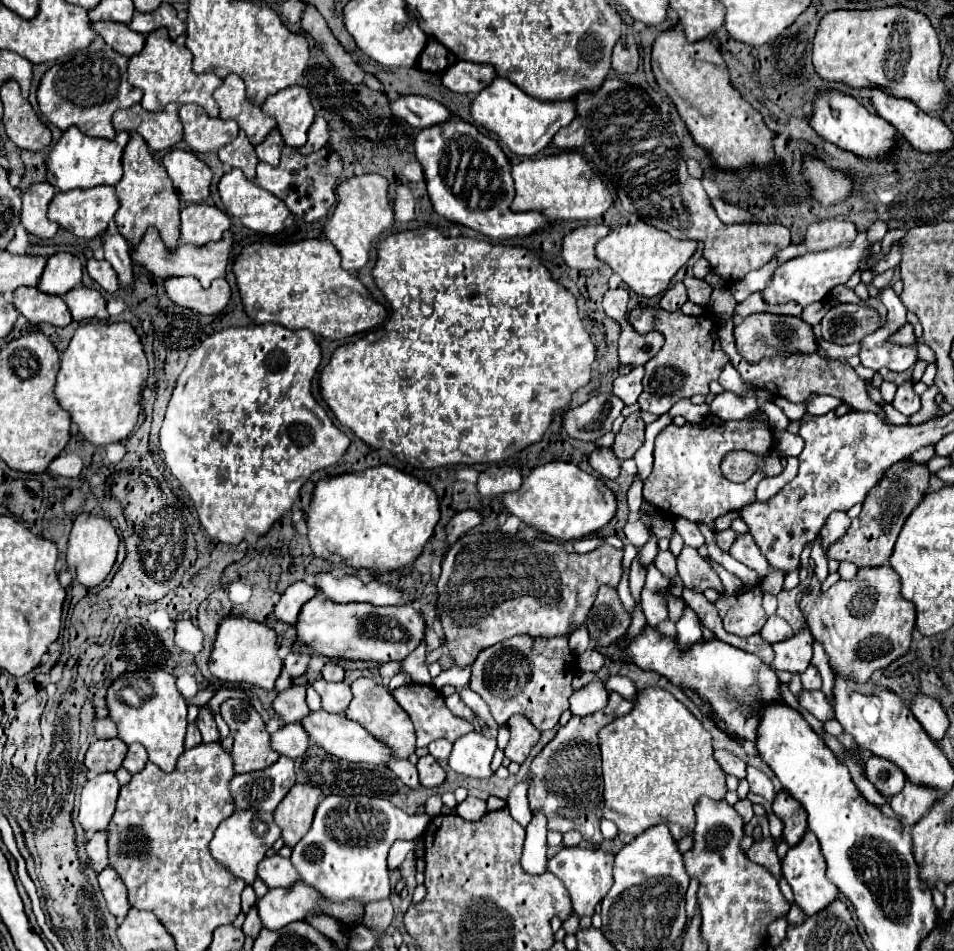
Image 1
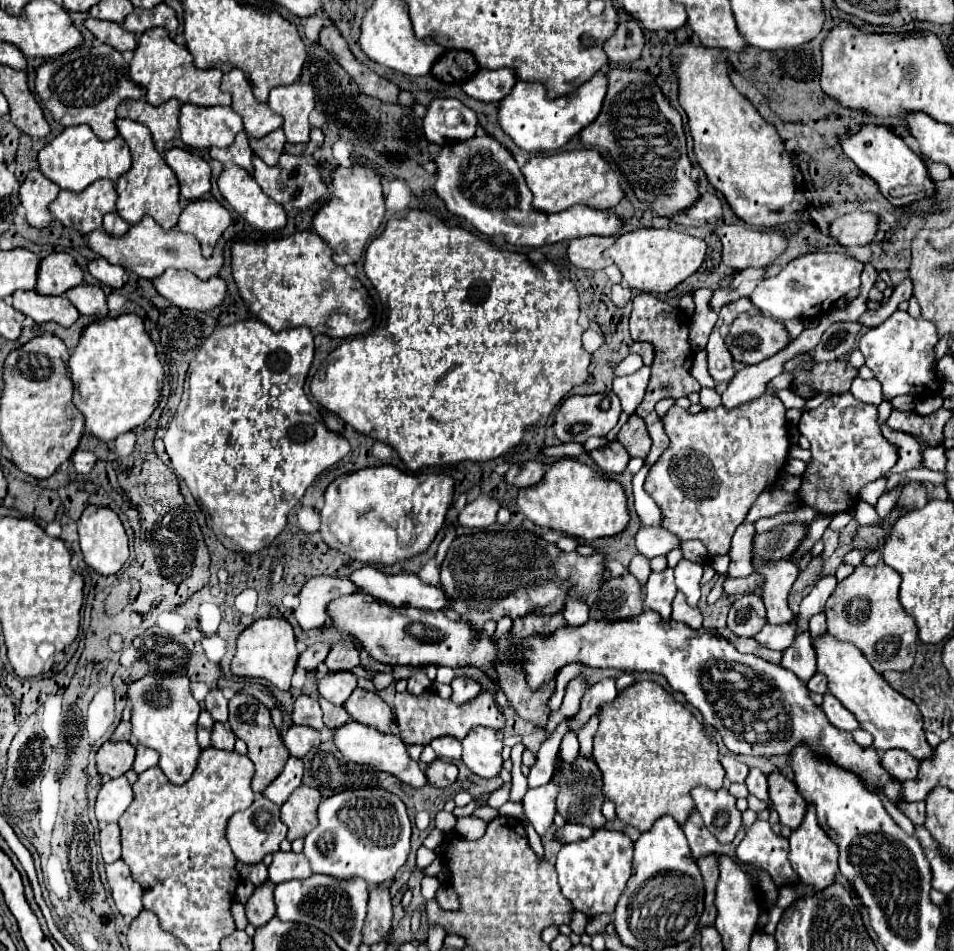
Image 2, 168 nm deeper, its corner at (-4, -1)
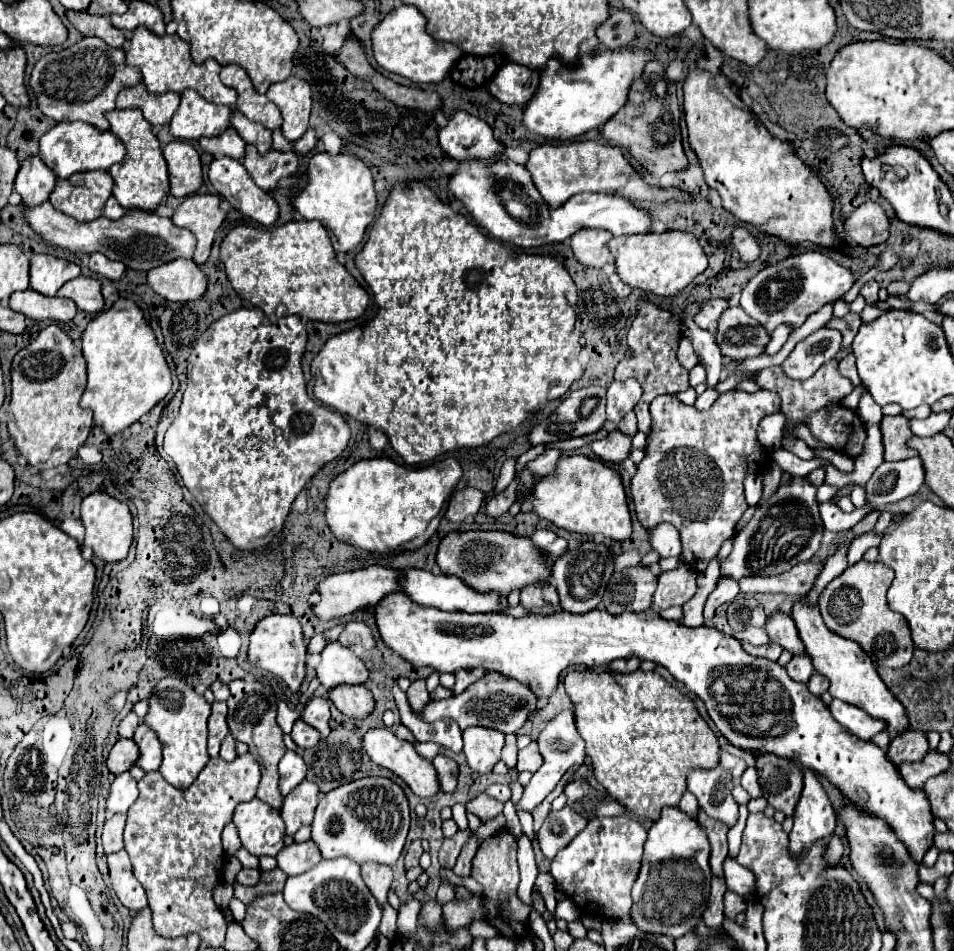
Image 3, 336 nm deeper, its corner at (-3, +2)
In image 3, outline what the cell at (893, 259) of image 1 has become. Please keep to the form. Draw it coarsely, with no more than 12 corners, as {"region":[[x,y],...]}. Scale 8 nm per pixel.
{"region":[[870,280],[862,288],[862,296],[868,304],[878,300],[878,282]]}

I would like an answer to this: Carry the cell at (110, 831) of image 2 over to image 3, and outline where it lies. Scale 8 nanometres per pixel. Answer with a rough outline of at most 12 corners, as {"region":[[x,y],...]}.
{"region":[[114,814],[104,822],[104,854],[124,848],[124,814]]}

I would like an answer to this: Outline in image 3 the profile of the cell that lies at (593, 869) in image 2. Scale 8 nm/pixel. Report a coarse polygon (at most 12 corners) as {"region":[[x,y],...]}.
{"region":[[596,818],[550,866],[586,912],[626,918],[646,828]]}

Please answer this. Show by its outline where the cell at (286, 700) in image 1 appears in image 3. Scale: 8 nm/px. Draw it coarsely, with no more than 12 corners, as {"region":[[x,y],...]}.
{"region":[[324,698],[310,700],[300,716],[322,738],[330,734],[330,706]]}

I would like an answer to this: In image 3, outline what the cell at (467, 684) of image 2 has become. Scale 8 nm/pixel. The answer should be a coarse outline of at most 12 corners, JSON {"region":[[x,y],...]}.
{"region":[[484,668],[456,672],[454,694],[462,694],[484,676]]}

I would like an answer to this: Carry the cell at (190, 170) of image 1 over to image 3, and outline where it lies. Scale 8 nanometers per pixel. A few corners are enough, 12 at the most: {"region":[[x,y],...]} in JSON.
{"region":[[174,140],[164,148],[170,194],[196,194],[204,182],[194,146]]}

